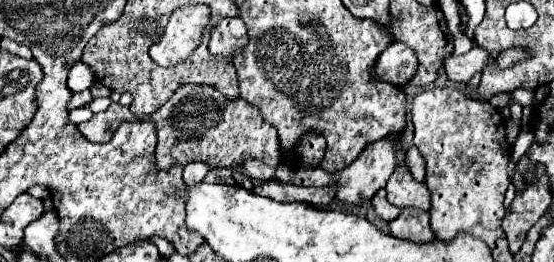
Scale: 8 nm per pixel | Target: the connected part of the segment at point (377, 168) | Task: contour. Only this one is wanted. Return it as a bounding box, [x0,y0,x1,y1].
[277,138,397,204]

